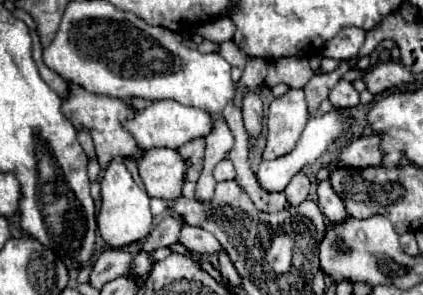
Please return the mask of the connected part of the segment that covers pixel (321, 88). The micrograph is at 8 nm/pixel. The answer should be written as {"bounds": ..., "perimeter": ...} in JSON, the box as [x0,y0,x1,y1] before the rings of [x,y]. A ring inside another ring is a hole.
{"bounds":[305,60,357,114],"perimeter":[[[347,60],[347,62],[341,62],[331,74],[321,74],[321,76],[313,76],[309,80],[309,84],[305,86],[305,98],[307,98],[307,106],[309,106],[309,112],[315,114],[319,110],[319,104],[321,100],[325,100],[331,92],[331,88],[343,78],[343,74],[347,70],[353,70],[357,68],[357,60]]]}

